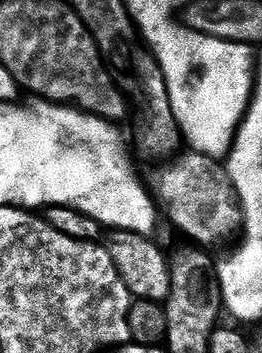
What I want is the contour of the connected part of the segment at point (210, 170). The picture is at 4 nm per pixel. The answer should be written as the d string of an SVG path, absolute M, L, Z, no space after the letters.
M180 151L176 160L153 169L145 184L162 215L171 219L173 227L180 228L191 240L209 244L225 235L234 225L236 227L241 213L226 167L216 157L206 156L204 152L186 151Z

